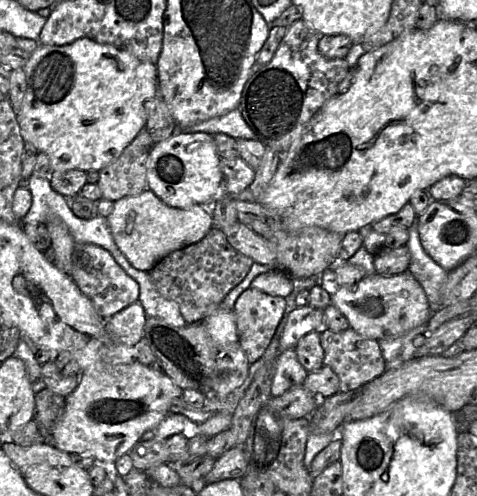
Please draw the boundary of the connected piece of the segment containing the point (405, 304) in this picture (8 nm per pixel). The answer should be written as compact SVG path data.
M409 271L394 276L382 276L377 273L366 275L353 288L335 287L330 301L346 317L351 329L376 341L399 338L411 329L426 324L431 316L427 296L420 283Z

